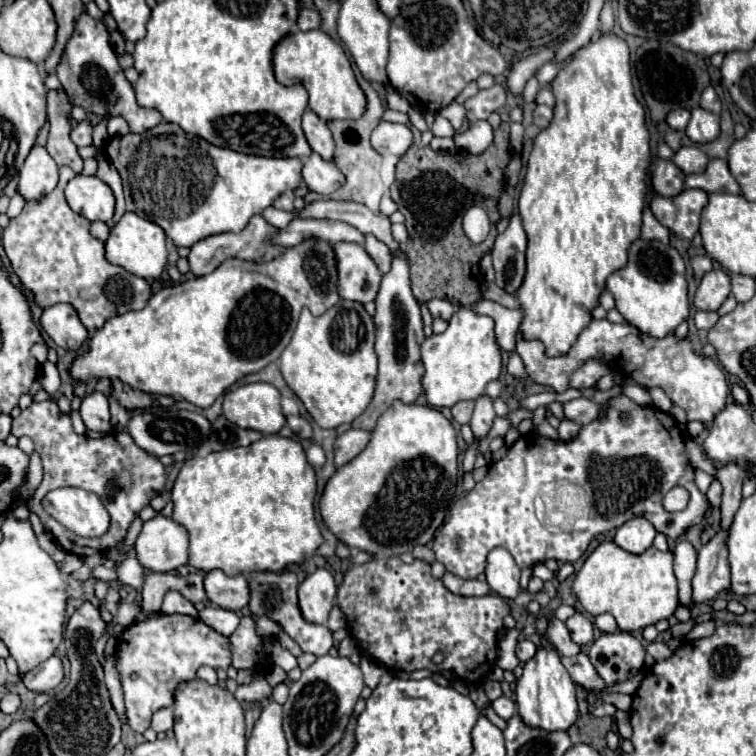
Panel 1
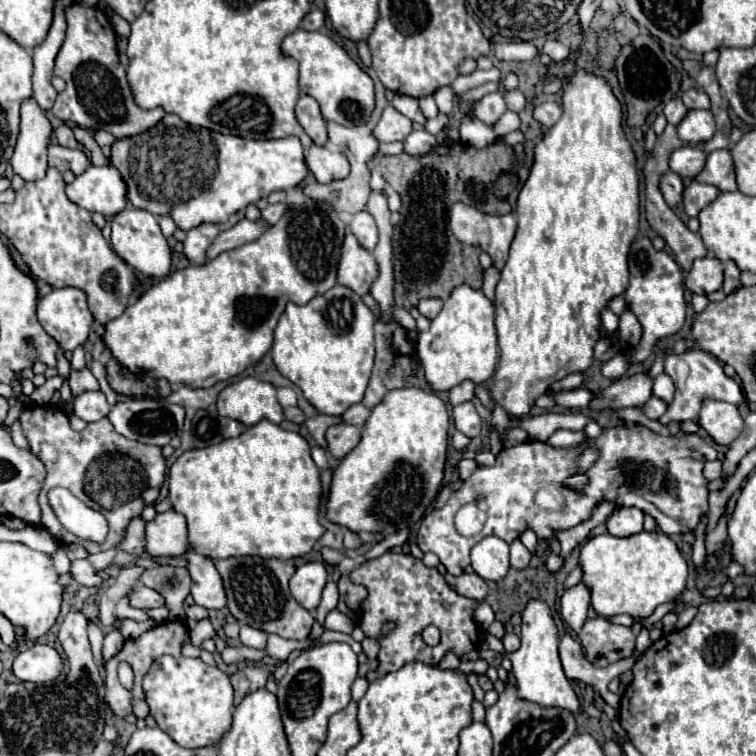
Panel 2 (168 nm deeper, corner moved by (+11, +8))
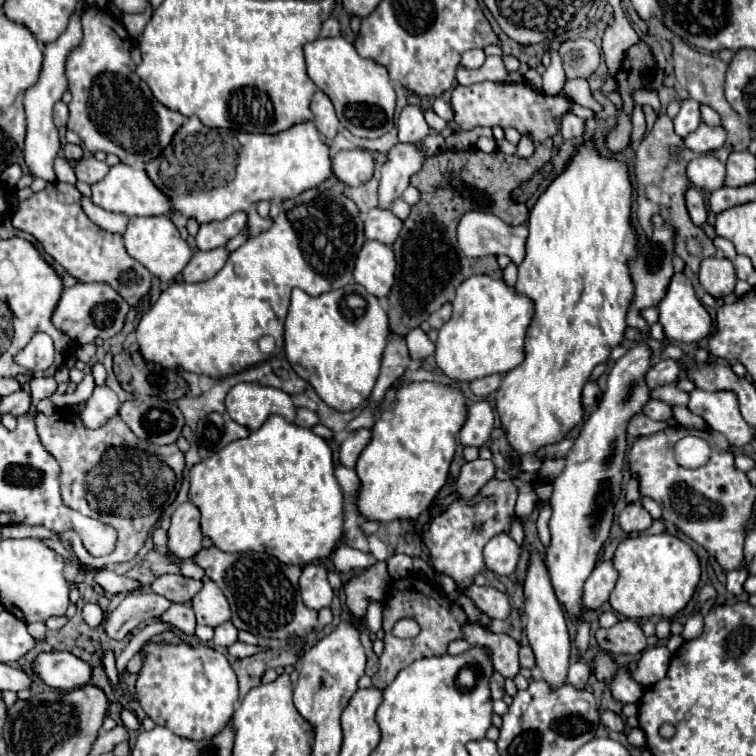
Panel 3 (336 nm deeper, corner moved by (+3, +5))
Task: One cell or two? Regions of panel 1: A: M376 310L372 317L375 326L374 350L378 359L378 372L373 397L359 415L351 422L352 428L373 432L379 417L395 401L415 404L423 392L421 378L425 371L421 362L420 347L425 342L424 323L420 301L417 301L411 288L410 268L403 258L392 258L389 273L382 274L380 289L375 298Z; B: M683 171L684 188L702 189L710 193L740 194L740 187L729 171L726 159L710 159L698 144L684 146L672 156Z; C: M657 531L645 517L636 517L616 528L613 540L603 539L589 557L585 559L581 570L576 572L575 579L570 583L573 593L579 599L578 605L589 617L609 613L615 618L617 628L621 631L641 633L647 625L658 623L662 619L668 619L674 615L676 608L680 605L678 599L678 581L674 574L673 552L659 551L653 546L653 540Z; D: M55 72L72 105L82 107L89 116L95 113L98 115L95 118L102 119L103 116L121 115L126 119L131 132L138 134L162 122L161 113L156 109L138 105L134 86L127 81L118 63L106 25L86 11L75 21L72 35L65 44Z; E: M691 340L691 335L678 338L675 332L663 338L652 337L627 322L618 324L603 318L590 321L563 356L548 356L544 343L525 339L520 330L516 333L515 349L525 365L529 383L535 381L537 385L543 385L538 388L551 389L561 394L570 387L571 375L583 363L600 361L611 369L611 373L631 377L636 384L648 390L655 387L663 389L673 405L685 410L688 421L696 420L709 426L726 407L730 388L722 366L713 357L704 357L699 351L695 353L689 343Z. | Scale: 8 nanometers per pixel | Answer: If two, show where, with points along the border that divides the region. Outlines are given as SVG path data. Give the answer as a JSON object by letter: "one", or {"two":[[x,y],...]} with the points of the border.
{"A":"one","B":{"two":[[710,159],[701,172],[691,172],[685,175]]},"C":{"two":[[611,540],[623,549],[635,554],[643,552],[649,546],[652,546]]},"D":"one","E":"one"}

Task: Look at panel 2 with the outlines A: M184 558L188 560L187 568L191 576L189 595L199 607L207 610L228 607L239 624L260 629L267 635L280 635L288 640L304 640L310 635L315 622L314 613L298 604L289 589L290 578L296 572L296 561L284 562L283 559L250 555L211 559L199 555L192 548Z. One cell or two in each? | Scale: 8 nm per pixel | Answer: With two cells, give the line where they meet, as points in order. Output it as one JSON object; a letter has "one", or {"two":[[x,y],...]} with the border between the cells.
{"A":{"two":[[211,559],[221,579],[226,597],[225,606]]}}

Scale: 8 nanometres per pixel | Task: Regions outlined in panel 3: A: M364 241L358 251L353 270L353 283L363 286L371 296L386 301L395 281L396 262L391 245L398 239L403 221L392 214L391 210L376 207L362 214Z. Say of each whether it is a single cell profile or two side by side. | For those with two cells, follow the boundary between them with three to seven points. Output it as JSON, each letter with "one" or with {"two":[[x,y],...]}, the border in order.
{"A":{"two":[[364,239],[375,239],[390,247]]}}

